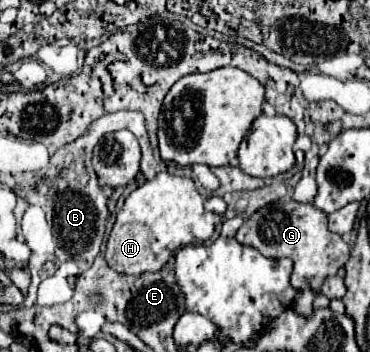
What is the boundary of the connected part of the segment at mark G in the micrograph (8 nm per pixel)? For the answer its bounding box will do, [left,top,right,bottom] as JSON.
[235,200,349,292]

